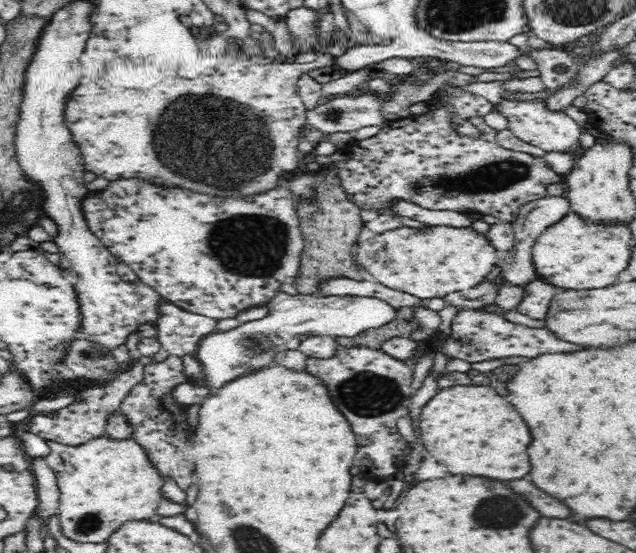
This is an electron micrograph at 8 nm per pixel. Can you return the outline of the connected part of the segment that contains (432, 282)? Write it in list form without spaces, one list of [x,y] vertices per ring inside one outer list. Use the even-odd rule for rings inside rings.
[[[402,225],[397,229],[385,230],[368,241],[359,244],[359,250],[354,253],[356,264],[367,270],[375,281],[389,289],[409,293],[409,296],[423,299],[443,298],[454,291],[463,291],[481,285],[493,267],[501,261],[501,254],[487,239],[485,233],[475,231],[472,226],[428,226],[408,227]]]

